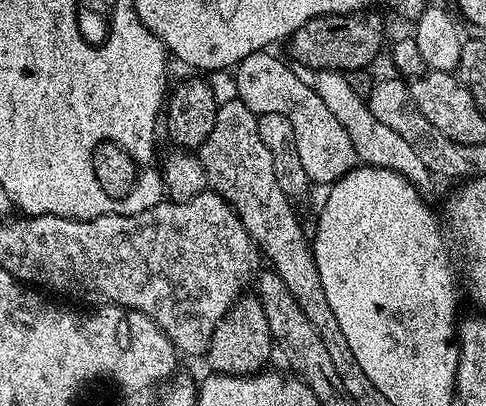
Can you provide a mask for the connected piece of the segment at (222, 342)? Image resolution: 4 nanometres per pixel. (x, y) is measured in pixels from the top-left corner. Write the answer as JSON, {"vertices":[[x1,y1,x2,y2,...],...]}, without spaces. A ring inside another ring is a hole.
{"vertices":[[244,294,233,302,222,322,218,322,210,338,206,361,212,367,209,369,221,376,255,376,269,367,272,348,274,352,270,322,266,322,266,310,262,310,262,302,255,294]]}

